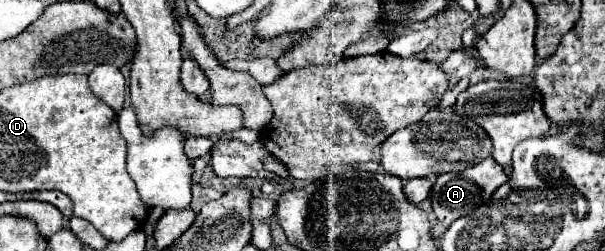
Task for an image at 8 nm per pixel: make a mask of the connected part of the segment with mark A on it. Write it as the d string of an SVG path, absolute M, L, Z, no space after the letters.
M487 157L481 163L477 163L473 167L467 167L465 171L439 175L437 181L435 181L435 185L433 185L433 189L431 189L431 205L433 205L433 211L435 211L437 219L443 225L449 225L455 219L459 219L461 215L467 215L477 205L487 203L491 199L493 191L497 187L501 187L507 179L509 177L503 173L503 167L493 157Z

